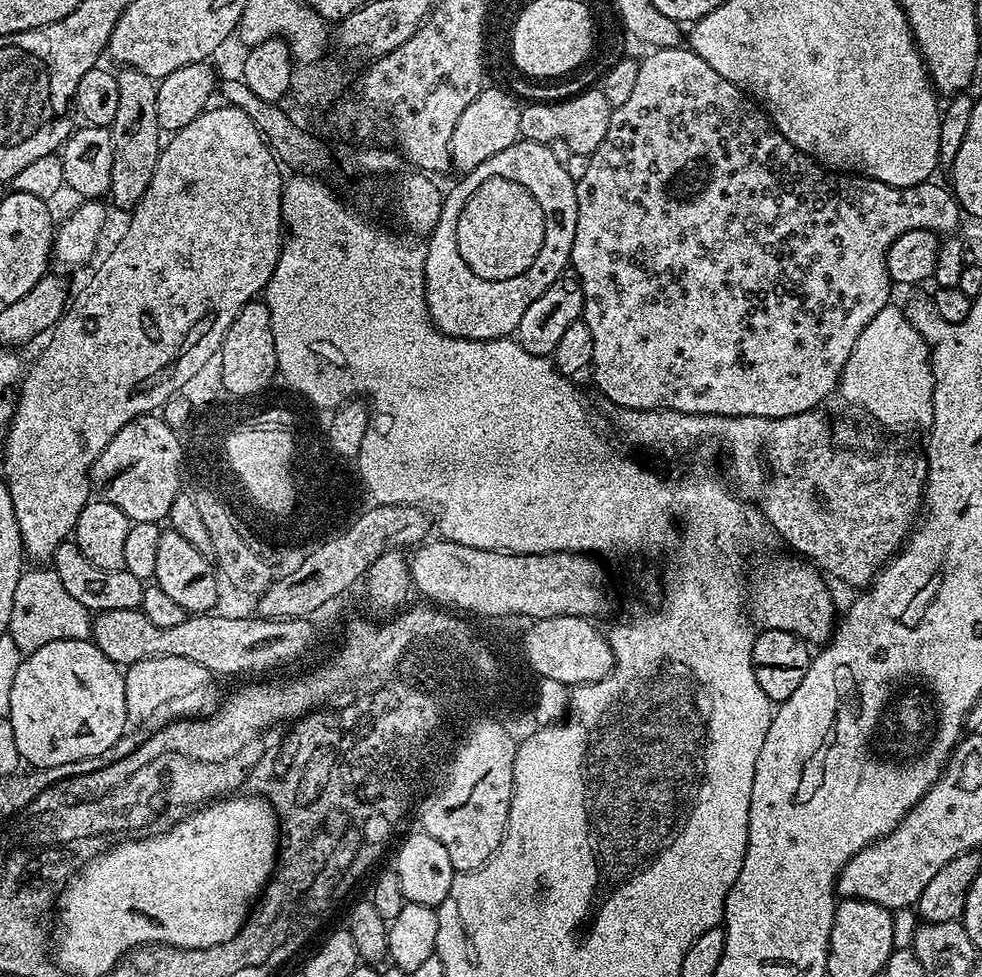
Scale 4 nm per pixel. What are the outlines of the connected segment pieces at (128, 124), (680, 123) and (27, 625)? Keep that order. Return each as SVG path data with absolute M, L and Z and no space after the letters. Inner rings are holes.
M121 67L116 72L118 78L118 111L111 126L112 145L114 146L114 170L110 174L110 201L116 208L131 210L138 202L158 166L162 147L162 133L158 122L157 81L142 74L142 70Z
M681 46L678 48L657 48L647 53L649 56L645 60L639 61L638 79L630 98L620 108L612 109L610 118L610 130L606 130L606 138L598 150L594 150L591 156L587 157L584 173L576 180L576 197L578 198L578 222L574 230L574 246L572 247L572 258L570 261L571 271L582 286L584 295L584 315L583 319L586 326L590 326L590 334L594 337L594 358L590 369L590 377L598 387L604 391L604 396L609 400L609 405L618 408L629 408L630 410L654 410L655 408L665 408L675 412L689 412L690 414L702 414L703 416L761 416L762 418L786 418L794 414L802 414L819 409L820 403L828 395L837 391L840 375L844 372L846 362L854 350L854 342L858 342L858 334L870 326L874 314L878 310L885 308L889 302L888 296L894 291L894 285L888 271L886 270L886 254L898 238L898 234L906 234L906 230L918 230L919 228L929 228L931 232L945 234L952 231L962 220L962 213L956 197L952 195L947 187L944 188L937 182L925 182L916 184L913 188L895 188L886 186L877 180L870 180L866 176L855 174L841 174L836 170L829 170L821 166L813 157L800 152L793 144L785 138L782 133L775 128L769 120L767 112L756 103L753 97L740 89L738 84L731 84L710 62L702 62L702 58L697 52L693 52L691 47Z
M30 568L20 576L15 587L7 633L16 642L20 653L25 656L50 642L89 639L92 621L92 613L67 593L66 586L63 586L55 569Z

